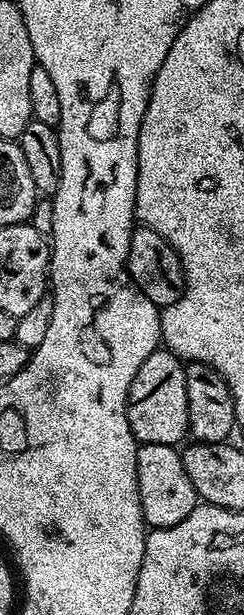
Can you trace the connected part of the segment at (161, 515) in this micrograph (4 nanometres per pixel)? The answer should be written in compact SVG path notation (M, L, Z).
M173 444L141 445L136 454L136 474L142 519L150 528L167 528L184 522L200 503L192 478L188 478L188 470L184 470L182 453Z

